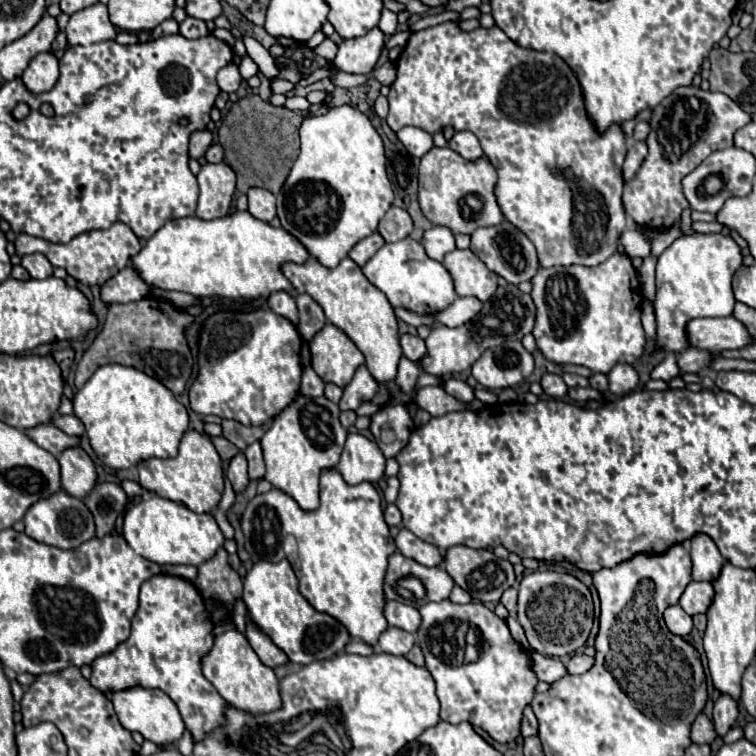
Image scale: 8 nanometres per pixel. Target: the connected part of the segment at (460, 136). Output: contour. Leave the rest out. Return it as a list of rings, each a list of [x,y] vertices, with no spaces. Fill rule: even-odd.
[[[455,132],[455,136],[451,138],[451,142],[447,146],[471,162],[483,158],[483,148],[481,148],[477,136],[471,132]]]

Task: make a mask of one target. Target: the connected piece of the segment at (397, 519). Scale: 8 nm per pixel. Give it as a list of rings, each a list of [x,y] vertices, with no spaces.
[[[389,504],[385,508],[385,522],[389,526],[399,526],[401,528],[401,512],[399,512],[399,508],[395,504]]]

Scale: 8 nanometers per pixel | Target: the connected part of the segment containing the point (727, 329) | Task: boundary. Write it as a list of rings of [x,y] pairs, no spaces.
[[[695,318],[687,324],[687,338],[689,344],[695,348],[703,348],[709,352],[723,352],[723,350],[741,350],[753,344],[745,324],[737,318]]]

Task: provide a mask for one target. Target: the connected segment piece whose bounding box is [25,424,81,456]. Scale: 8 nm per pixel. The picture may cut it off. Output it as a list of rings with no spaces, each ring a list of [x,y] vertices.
[[[41,424],[37,428],[25,430],[25,434],[31,440],[35,440],[41,448],[45,448],[47,452],[51,452],[53,456],[59,456],[67,448],[81,446],[81,440],[77,436],[69,436],[69,434],[61,432],[59,428],[53,428],[53,426],[47,426],[47,424]]]

